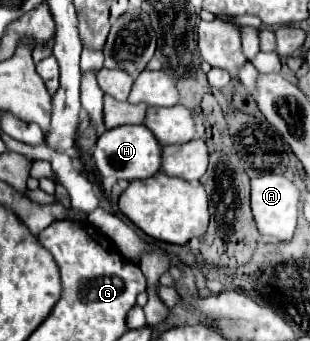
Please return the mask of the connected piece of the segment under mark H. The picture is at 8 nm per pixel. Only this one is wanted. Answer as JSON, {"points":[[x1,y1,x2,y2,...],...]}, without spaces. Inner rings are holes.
{"points":[[119,126,115,130,105,130,95,144,93,162,101,178,125,178,143,180,159,172,161,168,161,146,155,136,145,126]]}

